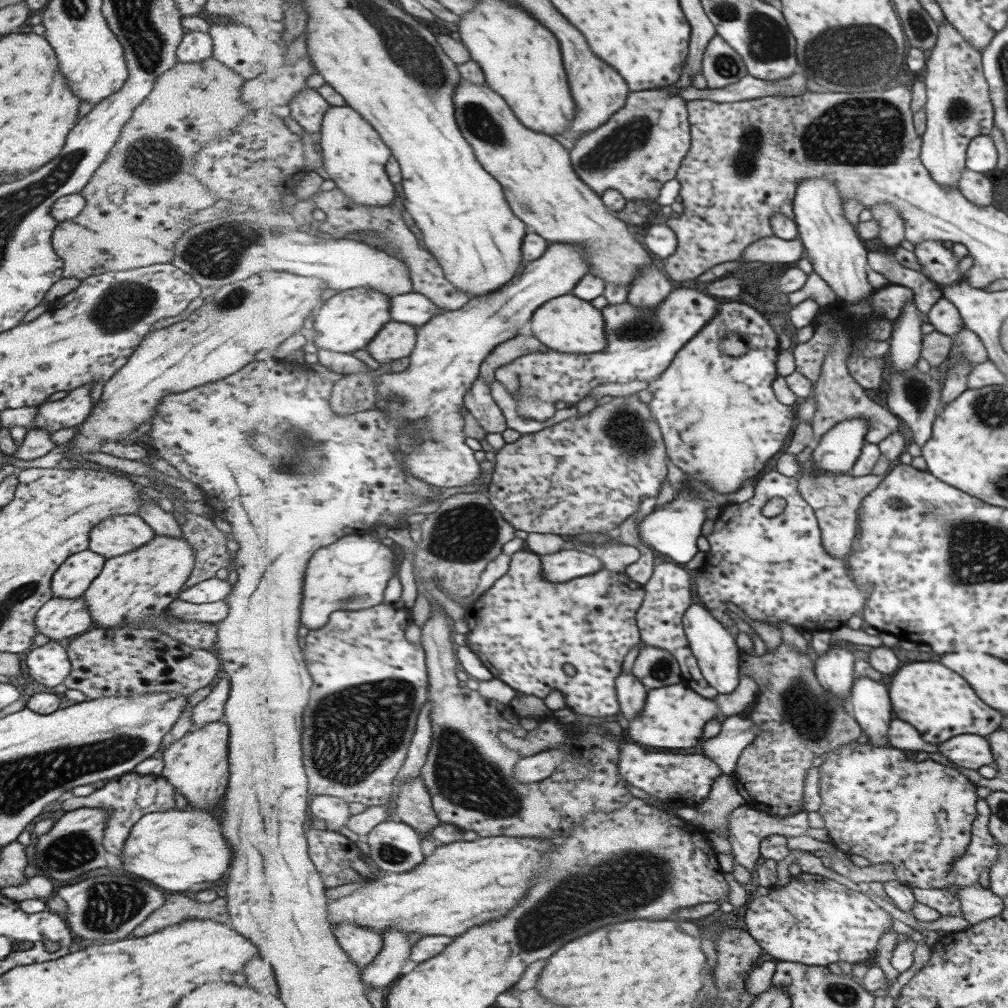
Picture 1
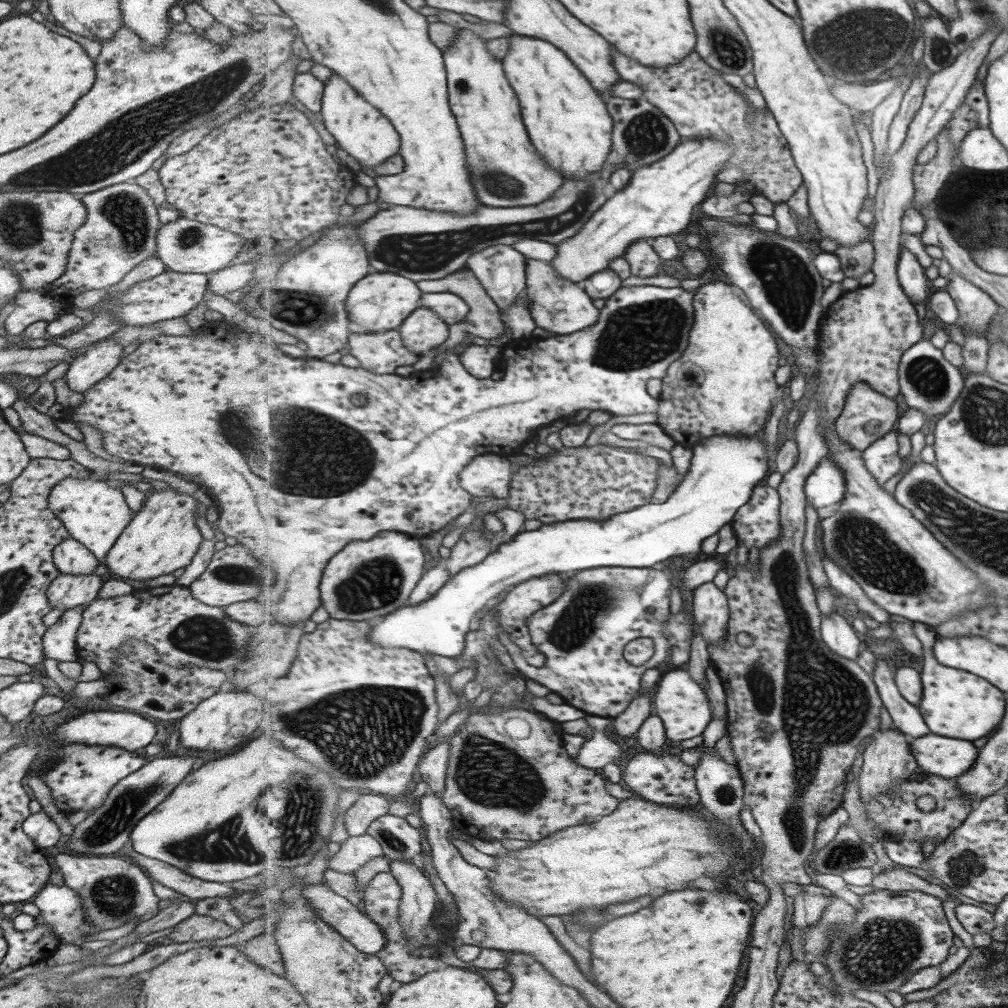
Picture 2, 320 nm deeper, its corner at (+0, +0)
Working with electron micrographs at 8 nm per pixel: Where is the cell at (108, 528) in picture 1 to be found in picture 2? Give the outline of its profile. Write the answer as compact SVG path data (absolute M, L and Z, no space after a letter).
M91 476L84 479L62 478L51 487L50 494L47 495L46 507L53 517L60 520L68 536L82 544L101 562L99 563L101 568L107 551L135 514L127 507L119 488L105 481L95 480Z

